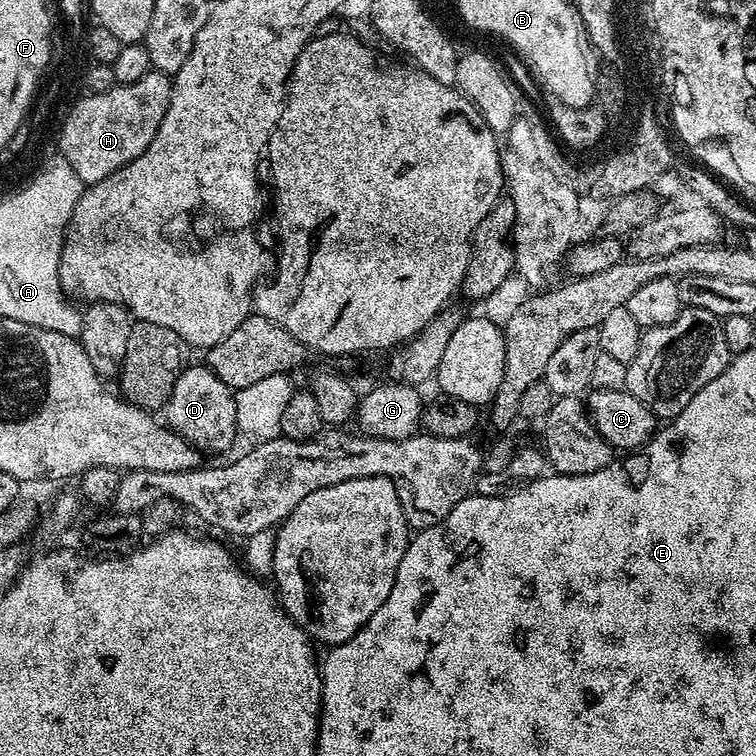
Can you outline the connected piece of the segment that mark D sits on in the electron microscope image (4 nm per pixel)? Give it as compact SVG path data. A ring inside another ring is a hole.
M203 363L193 368L182 367L162 408L162 414L167 427L177 432L193 448L199 448L201 453L224 452L238 440L233 389L228 388L226 382L222 382L222 378L218 378L218 374L211 372Z

